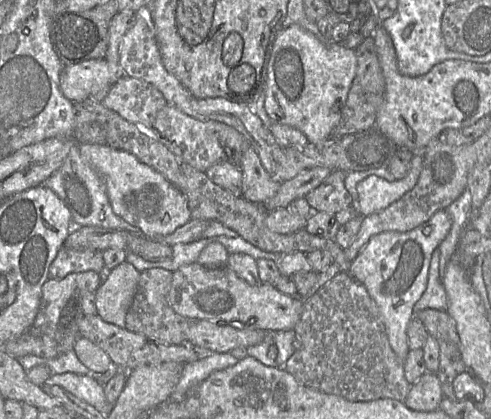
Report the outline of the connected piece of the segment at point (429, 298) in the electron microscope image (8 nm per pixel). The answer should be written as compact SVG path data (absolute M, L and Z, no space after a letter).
M438 248L432 253L428 270L427 286L421 298L413 307L414 316L425 309L438 311L447 310L448 300L439 276L440 251Z

